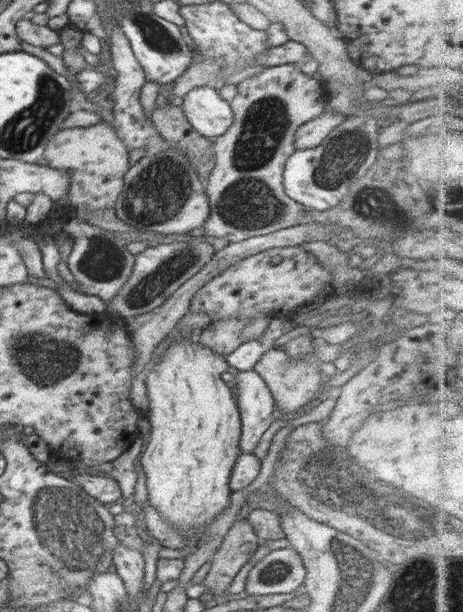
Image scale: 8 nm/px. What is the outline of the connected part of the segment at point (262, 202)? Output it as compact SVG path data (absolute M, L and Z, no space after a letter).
M281 64L265 68L236 86L237 94L229 104L234 113L232 126L223 135L214 138L212 150L215 165L207 180L206 192L212 198L210 214L203 225L205 234L226 239L230 243L240 242L253 236L272 234L277 230L297 226L309 220L309 210L293 201L283 187L283 170L294 154L295 132L309 120L318 118L327 108L324 102L324 83L303 74L299 65Z

